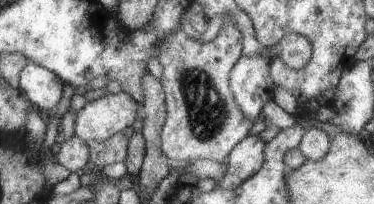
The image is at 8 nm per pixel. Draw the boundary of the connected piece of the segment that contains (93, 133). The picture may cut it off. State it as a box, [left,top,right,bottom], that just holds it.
[74,90,138,141]

